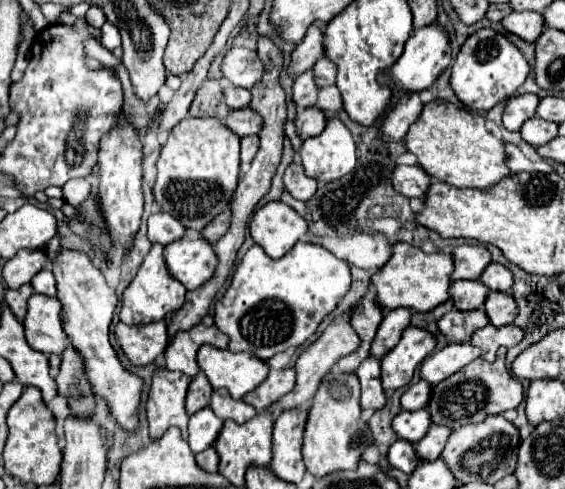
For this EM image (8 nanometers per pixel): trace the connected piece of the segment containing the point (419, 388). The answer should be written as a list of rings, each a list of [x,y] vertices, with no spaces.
[[[420,380],[420,382],[412,384],[400,398],[402,408],[404,410],[422,410],[422,408],[426,408],[428,398],[430,398],[430,390],[432,390],[432,386],[426,380]]]

